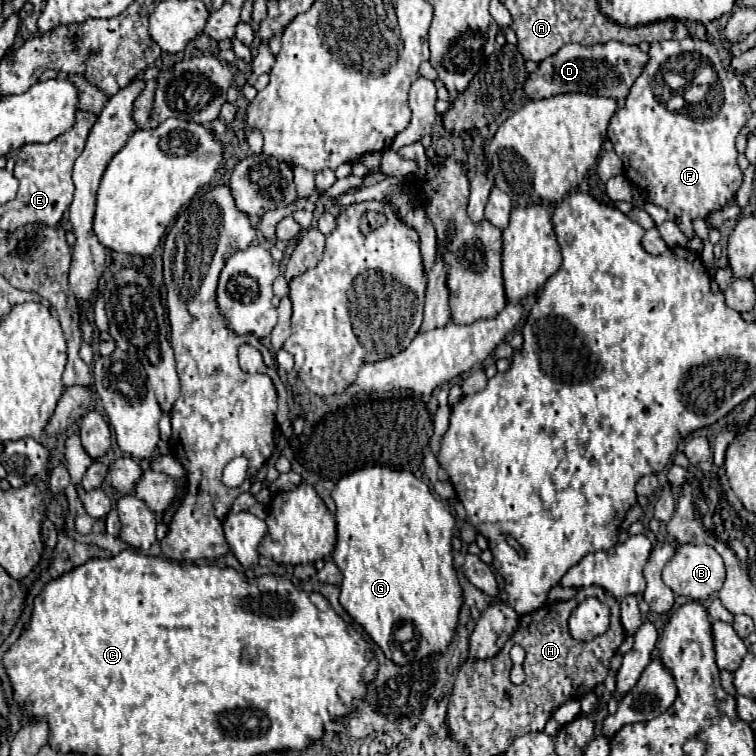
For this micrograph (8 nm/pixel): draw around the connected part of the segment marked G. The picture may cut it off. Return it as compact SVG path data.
M365 467L365 469L359 469L359 471L339 479L339 483L335 485L335 491L333 491L333 501L337 505L337 545L335 545L335 551L333 551L333 561L337 563L339 571L343 573L339 603L369 633L369 637L381 647L385 657L389 661L393 661L395 665L409 665L409 663L421 661L425 657L441 657L443 651L449 647L453 635L455 635L457 623L459 623L459 611L461 611L461 605L463 605L463 589L459 585L459 577L457 577L457 571L453 567L451 539L453 539L455 519L453 519L449 507L443 501L435 499L431 495L427 483L417 479L413 473L393 471L393 469L387 469L387 467Z

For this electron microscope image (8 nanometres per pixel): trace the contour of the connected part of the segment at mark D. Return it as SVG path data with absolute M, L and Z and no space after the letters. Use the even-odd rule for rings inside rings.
M607 41L583 47L579 43L563 45L555 55L543 59L523 85L527 99L547 99L561 93L585 93L611 99L625 99L633 81L647 65L647 55L637 45Z

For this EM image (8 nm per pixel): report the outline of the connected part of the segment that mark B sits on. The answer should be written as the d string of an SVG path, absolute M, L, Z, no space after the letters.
M681 545L663 569L663 581L673 589L675 595L685 595L687 599L705 599L717 593L725 581L725 565L721 555L709 545Z

